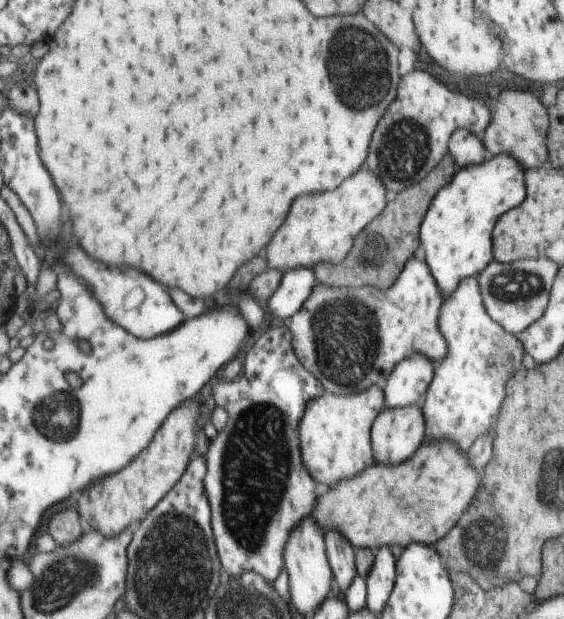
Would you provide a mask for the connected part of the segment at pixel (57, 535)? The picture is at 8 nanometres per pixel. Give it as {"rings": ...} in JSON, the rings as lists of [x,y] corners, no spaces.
{"rings":[[[77,507],[67,508],[61,512],[57,512],[48,523],[50,536],[58,546],[71,544],[79,536],[83,536],[85,528],[86,523],[81,518],[80,511]]]}

